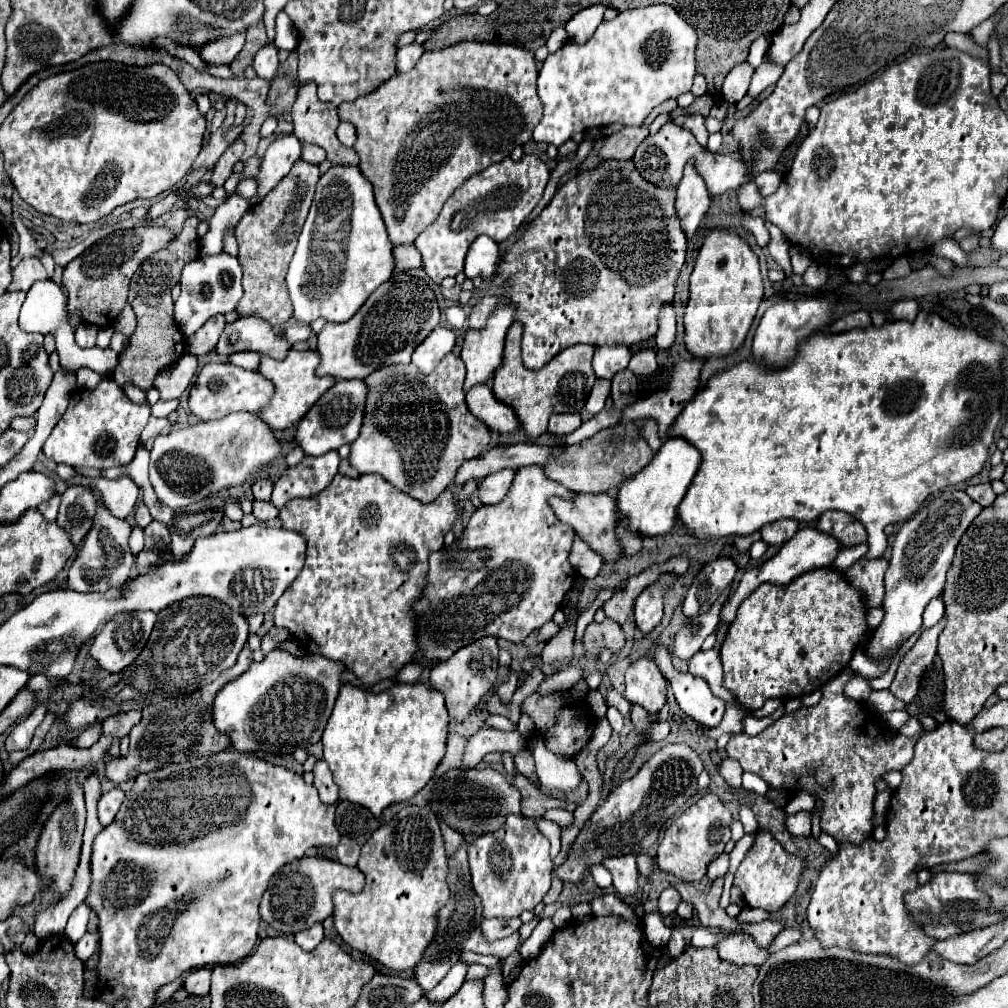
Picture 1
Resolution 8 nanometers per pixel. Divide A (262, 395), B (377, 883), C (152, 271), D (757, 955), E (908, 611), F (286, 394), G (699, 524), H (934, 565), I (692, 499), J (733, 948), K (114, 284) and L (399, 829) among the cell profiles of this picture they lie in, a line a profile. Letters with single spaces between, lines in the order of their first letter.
A
B L
C
D J
E H
F
G I
K

